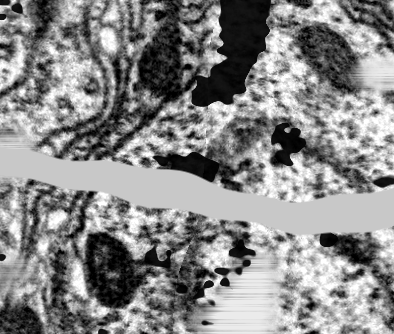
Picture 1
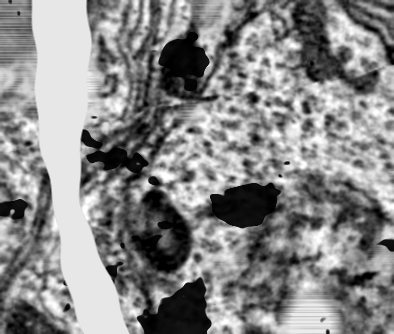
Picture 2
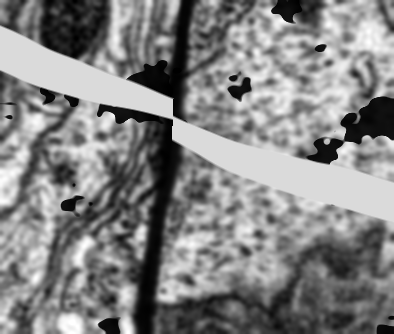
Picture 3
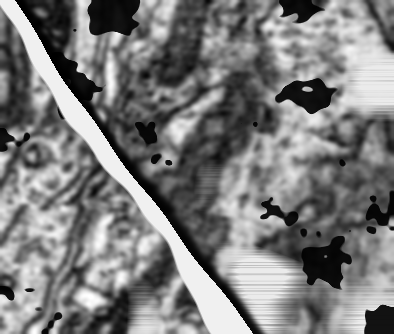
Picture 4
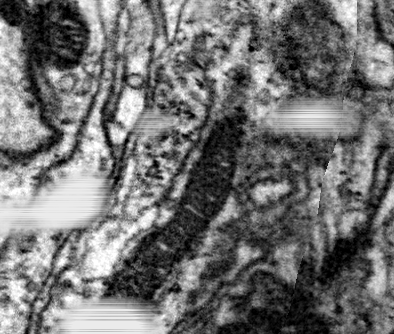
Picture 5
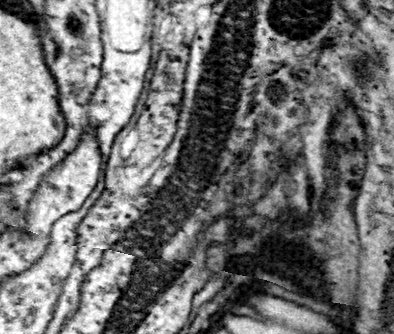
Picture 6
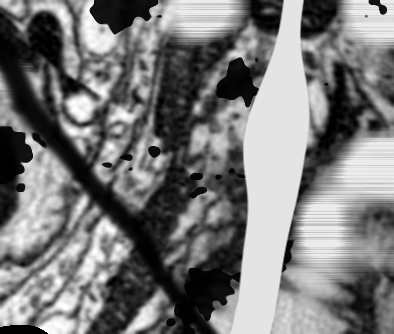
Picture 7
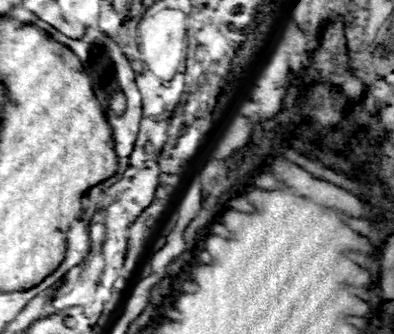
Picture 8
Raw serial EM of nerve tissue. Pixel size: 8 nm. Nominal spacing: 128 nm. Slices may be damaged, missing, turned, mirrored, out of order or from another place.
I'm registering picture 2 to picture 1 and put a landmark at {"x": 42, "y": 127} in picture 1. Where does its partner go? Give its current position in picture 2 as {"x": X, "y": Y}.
{"x": 9, "y": 140}

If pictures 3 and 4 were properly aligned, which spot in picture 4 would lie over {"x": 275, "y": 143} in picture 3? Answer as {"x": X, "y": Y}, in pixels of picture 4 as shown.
{"x": 275, "y": 169}

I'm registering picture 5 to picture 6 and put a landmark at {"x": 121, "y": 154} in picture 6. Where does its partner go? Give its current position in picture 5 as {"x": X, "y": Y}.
{"x": 131, "y": 171}

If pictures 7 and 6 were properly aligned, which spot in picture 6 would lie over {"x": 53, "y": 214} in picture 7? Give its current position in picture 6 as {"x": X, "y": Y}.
{"x": 19, "y": 214}

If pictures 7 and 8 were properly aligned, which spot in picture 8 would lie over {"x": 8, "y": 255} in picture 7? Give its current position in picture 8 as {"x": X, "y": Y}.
{"x": 4, "y": 274}

